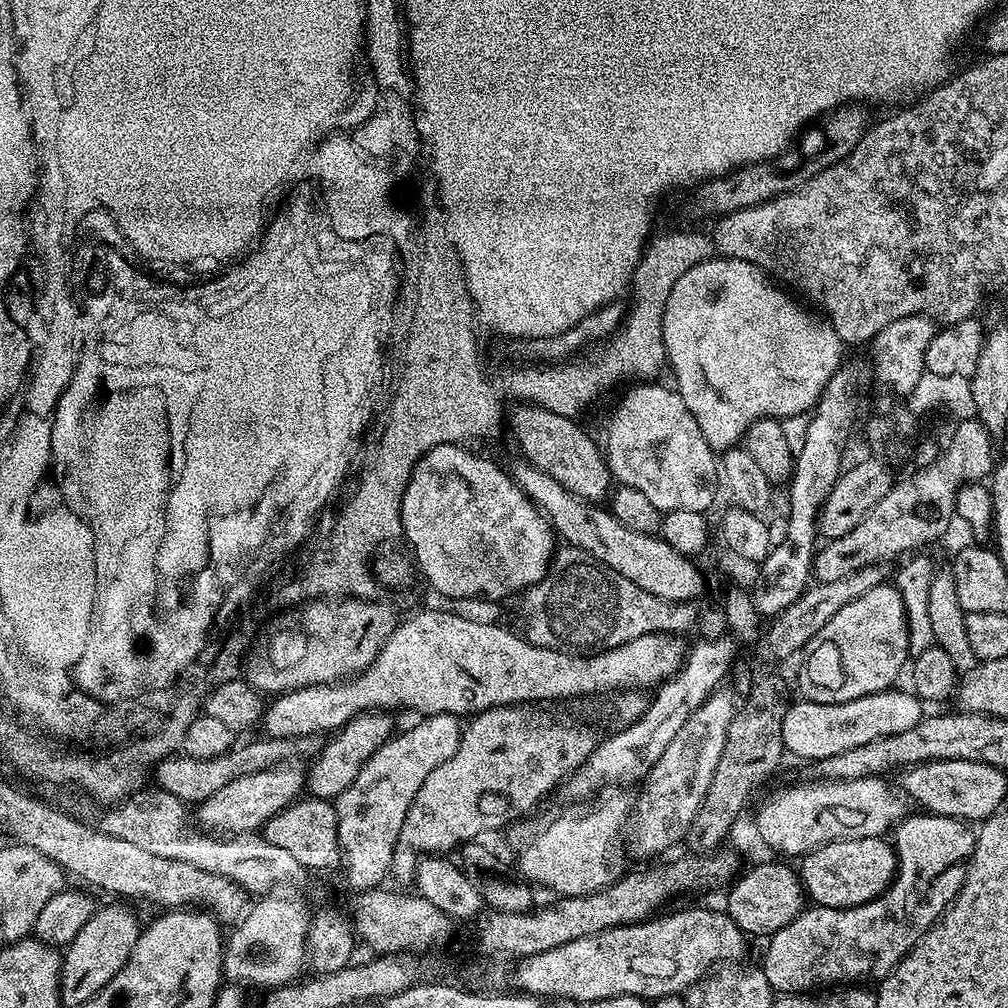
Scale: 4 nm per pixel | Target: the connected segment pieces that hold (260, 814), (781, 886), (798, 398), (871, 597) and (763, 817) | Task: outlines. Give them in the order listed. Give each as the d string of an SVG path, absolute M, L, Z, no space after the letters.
M281 766L262 770L258 774L246 774L246 778L234 778L230 786L222 786L222 790L210 794L210 798L206 798L195 809L196 816L200 819L199 827L216 834L263 829L264 823L278 815L301 795L305 784L305 773L301 769L299 772L296 766Z
M760 864L746 872L727 889L729 892L726 905L728 917L743 930L745 937L770 937L804 911L806 893L799 875L793 869L791 872L784 864Z
M713 258L686 270L674 290L670 290L670 298L666 298L666 364L676 375L674 387L682 402L686 402L686 410L694 414L702 438L717 454L737 447L743 441L744 431L754 422L811 413L826 390L826 382L841 366L842 341L831 324L787 294L773 277L750 262Z
M885 582L874 586L874 590L866 590L866 594L862 594L862 598L854 598L854 602L850 602L850 606L842 606L842 610L838 610L838 614L834 614L834 618L830 618L830 622L826 622L826 626L822 626L822 630L818 630L818 634L814 634L814 638L810 638L810 642L802 650L804 656L804 665L800 668L796 680L800 683L800 688L805 697L819 704L837 704L838 702L854 702L854 698L862 698L866 694L874 694L875 692L886 692L893 687L892 684L900 676L900 671L905 671L906 665L909 663L908 654L908 619L906 618L906 606L902 602L902 594L891 583Z
M871 776L861 780L817 780L808 784L796 784L776 792L756 812L756 832L768 848L781 852L784 856L803 858L807 852L815 852L823 844L835 840L857 840L867 836L883 837L891 833L906 815L906 800L895 787L887 784L887 779Z

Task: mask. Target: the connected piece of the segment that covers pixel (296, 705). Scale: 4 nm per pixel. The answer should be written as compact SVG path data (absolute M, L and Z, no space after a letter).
M416 612L409 620L401 619L397 623L396 628L386 638L384 644L377 652L377 656L370 662L368 668L363 672L357 673L355 676L344 680L340 683L308 685L305 688L285 692L277 695L272 700L273 704L268 704L263 709L262 727L267 735L274 738L296 738L298 736L320 736L321 734L332 734L337 730L349 724L355 716L360 716L364 712L373 710L392 710L388 708L409 708L412 712L420 712L424 716L454 716L457 718L467 717L469 714L477 712L485 712L488 708L506 708L509 706L528 706L533 702L531 700L572 700L575 696L596 696L599 692L608 692L607 694L615 694L625 690L648 690L653 686L659 686L664 681L669 680L671 676L684 664L686 655L686 644L683 644L679 635L671 632L655 632L654 634L646 634L642 638L634 638L630 642L626 642L617 648L611 648L605 652L597 652L586 656L572 656L569 652L559 652L558 650L550 650L542 646L534 646L529 644L523 635L511 632L508 628L499 628L496 624L487 624L484 620L467 620L464 616L455 616L452 612Z

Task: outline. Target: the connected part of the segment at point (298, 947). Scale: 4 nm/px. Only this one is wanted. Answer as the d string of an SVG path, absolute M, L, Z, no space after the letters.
M276 894L257 899L256 905L253 908L251 905L231 929L233 932L229 936L227 933L222 944L222 976L225 981L236 986L252 983L263 990L271 990L283 988L301 975L300 967L303 969L306 964L304 946L310 916L288 899L292 898L281 898Z

